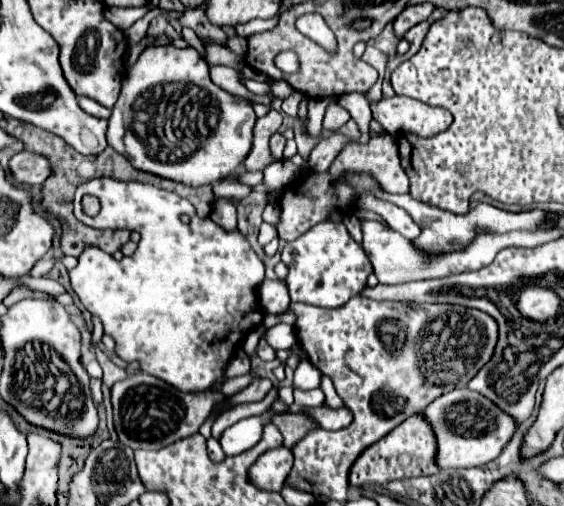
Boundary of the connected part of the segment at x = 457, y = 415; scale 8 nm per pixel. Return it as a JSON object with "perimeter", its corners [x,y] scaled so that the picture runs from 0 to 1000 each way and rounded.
{"perimeter":[[[830,767],[801,771],[780,787],[773,787],[755,810],[752,822],[762,830],[773,870],[777,870],[777,901],[773,913],[780,925],[837,925],[865,917],[883,905],[890,885],[908,870],[918,850],[918,834],[887,810],[872,791],[837,775]]]}

